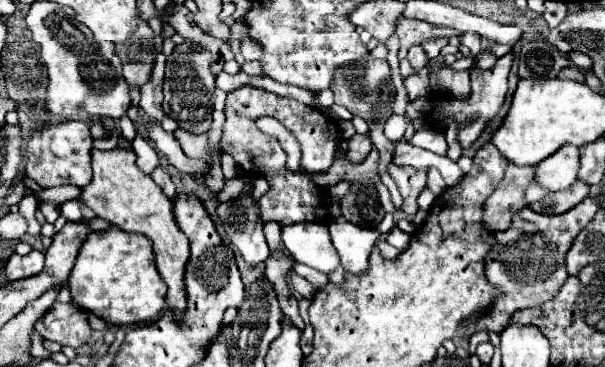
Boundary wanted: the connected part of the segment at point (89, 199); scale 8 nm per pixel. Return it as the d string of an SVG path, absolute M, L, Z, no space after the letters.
M118 146L110 152L92 150L92 168L94 168L94 178L90 186L82 188L80 200L116 228L124 232L138 232L150 238L152 252L156 258L156 268L168 286L168 294L166 294L168 306L172 306L174 312L180 314L182 310L186 310L182 270L186 266L186 258L190 256L190 246L172 218L172 200L162 194L162 190L154 184L150 174L142 172L136 166L136 154L130 148Z

